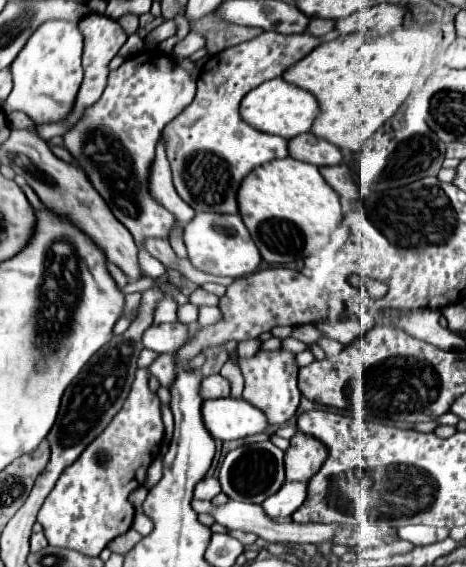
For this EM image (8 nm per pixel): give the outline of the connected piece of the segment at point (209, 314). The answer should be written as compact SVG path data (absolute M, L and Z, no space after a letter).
M205 306L205 308L199 308L199 320L197 322L201 326L211 326L211 324L217 324L221 318L223 318L223 314L221 314L219 308Z

